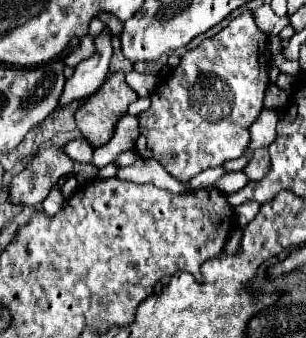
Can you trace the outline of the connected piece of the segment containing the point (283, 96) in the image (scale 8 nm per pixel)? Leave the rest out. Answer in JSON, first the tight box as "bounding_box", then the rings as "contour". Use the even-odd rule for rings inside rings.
{"bounding_box":[263,84,290,109],"contour":[[[271,84],[267,87],[265,92],[263,108],[271,109],[283,107],[290,101],[290,98],[290,93]]]}

